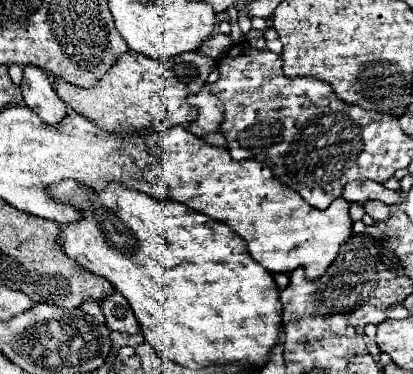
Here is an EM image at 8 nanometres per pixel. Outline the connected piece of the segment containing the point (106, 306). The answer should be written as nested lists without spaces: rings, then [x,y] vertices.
[[[115,292],[107,296],[101,302],[101,310],[107,318],[107,328],[117,330],[117,332],[127,332],[127,334],[139,334],[139,322],[133,316],[133,310],[129,302],[123,298],[123,294]]]

